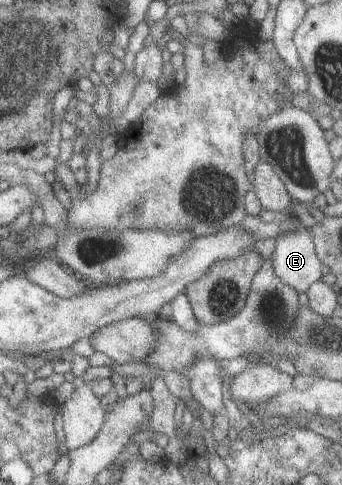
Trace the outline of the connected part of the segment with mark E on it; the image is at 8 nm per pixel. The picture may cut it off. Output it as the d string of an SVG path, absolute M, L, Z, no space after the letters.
M296 227L275 239L275 250L271 254L273 269L288 286L294 287L298 293L301 293L312 283L321 280L324 264L317 256L313 236L306 227Z

